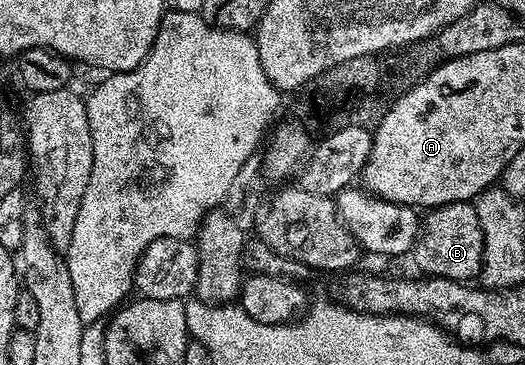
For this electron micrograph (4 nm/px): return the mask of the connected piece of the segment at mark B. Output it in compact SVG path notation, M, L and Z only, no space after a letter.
M473 201L449 202L425 211L412 251L414 266L423 270L420 271L423 275L469 283L482 273L483 254L484 232L480 232L480 220Z

